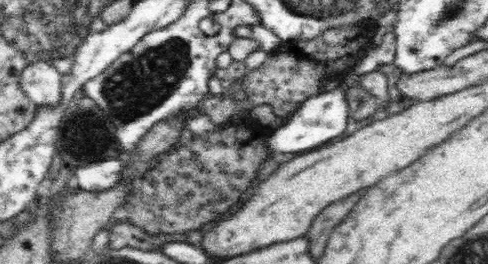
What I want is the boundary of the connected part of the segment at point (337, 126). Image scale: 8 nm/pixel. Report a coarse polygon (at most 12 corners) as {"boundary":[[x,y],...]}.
{"boundary":[[345,90],[306,99],[267,138],[270,153],[312,150],[346,131]]}

